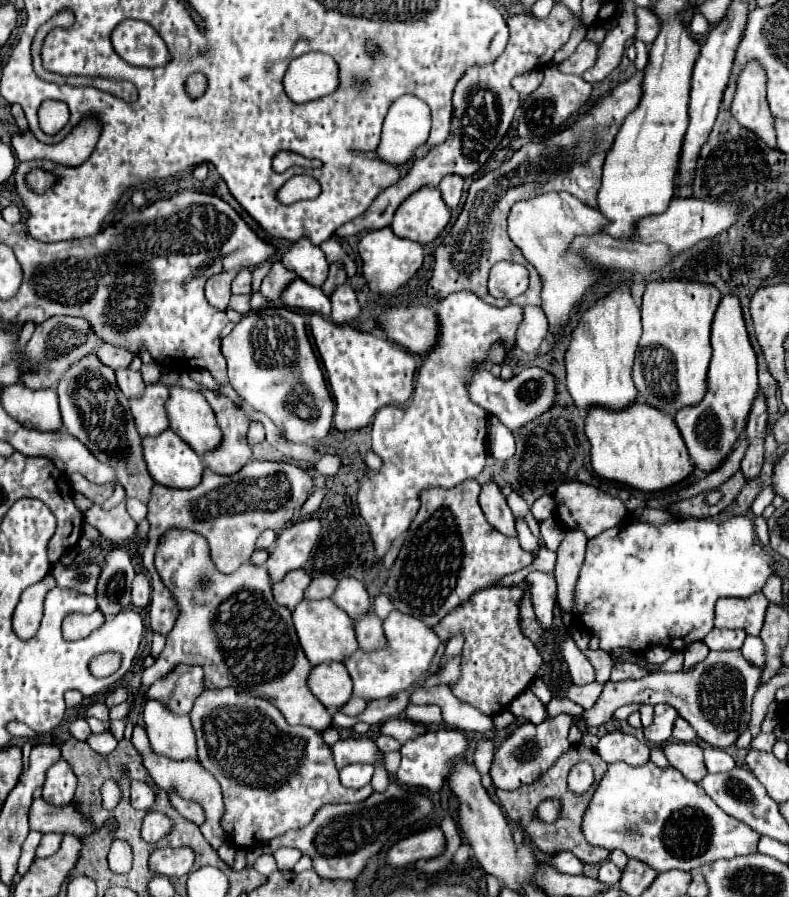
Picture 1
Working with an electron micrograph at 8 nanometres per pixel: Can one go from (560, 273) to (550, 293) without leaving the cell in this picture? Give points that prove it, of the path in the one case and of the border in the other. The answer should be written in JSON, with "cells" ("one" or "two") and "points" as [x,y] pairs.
{"cells":"one","points":[[553,283]]}

